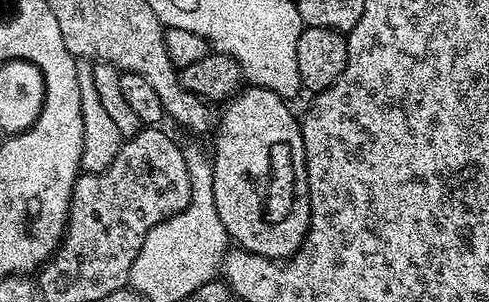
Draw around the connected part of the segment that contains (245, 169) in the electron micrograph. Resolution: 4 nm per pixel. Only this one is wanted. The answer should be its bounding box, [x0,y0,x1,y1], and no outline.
[212,86,310,261]

